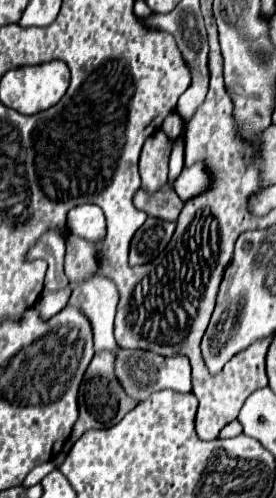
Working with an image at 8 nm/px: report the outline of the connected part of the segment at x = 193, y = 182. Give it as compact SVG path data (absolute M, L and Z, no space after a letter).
M196 163L192 167L182 169L180 177L174 183L174 191L180 195L182 201L186 201L188 197L194 197L196 193L200 193L204 185L208 185L208 175L204 173L204 165Z

